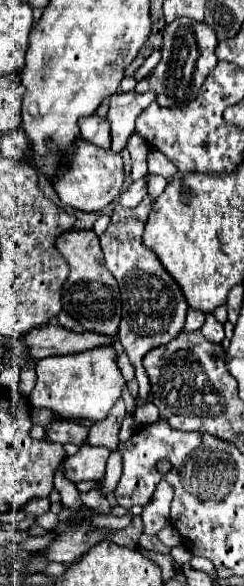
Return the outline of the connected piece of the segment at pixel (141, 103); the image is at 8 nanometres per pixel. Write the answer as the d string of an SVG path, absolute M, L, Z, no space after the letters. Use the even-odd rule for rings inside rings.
M153 92L113 94L107 120L111 124L111 150L119 154L127 146L127 138L135 132L137 116L155 100Z

